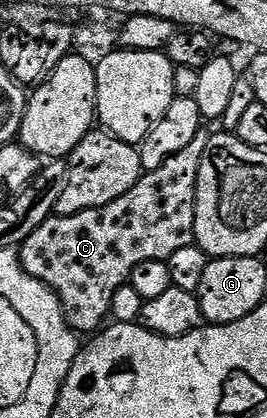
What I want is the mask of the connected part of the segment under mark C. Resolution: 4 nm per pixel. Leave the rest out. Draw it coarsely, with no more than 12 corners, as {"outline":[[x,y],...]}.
{"outline":[[209,134],[124,197],[22,242],[75,332],[97,332],[136,265],[195,246]]}

